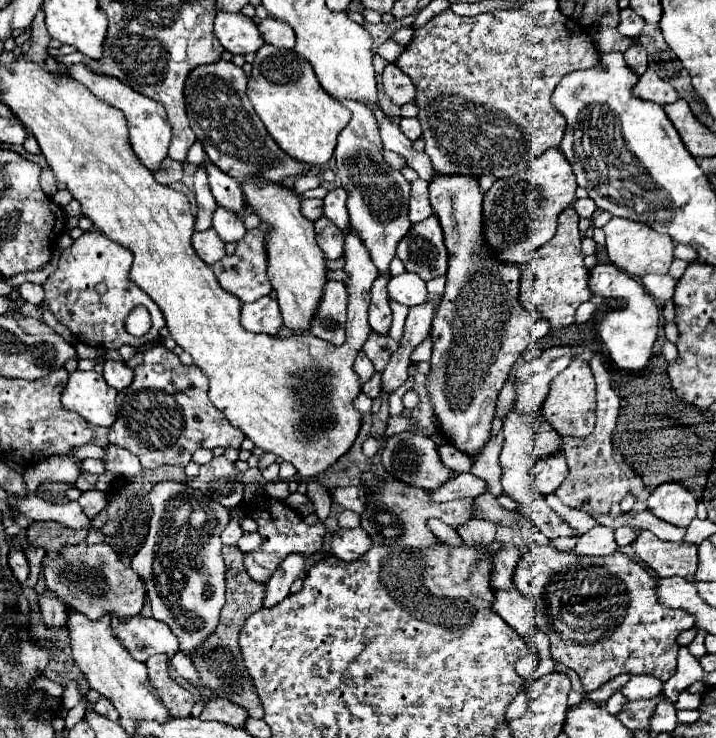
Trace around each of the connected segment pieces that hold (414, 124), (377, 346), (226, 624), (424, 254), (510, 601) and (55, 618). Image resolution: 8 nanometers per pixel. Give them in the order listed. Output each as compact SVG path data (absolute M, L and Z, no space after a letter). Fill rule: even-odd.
M405 117L405 119L399 123L399 127L401 127L401 131L403 131L411 141L415 141L415 139L421 137L421 123L419 123L417 117Z
M371 333L369 339L363 345L363 353L373 361L375 371L383 371L391 359L391 355L397 351L399 343L393 341L389 335L379 335L379 333Z
M225 545L223 557L225 557L225 565L227 565L227 603L221 609L221 619L219 619L217 629L203 641L201 647L197 647L191 653L191 661L199 673L201 683L205 687L209 687L215 697L229 699L231 703L245 707L249 717L263 719L261 699L257 697L253 679L251 679L251 675L243 663L243 653L239 649L239 631L241 631L245 619L263 607L265 583L253 581L247 575L245 565L243 565L243 551L237 545Z
M435 215L427 217L421 223L411 225L407 237L403 237L403 241L399 241L399 245L397 245L397 257L405 263L407 271L417 273L425 281L429 281L433 277L439 277L447 271L447 249L443 245L443 231L441 231L441 225L439 225Z
M495 589L493 611L497 615L501 615L523 639L529 637L529 633L533 629L535 611L533 611L533 603L527 601L527 597L523 597L523 593L519 593L519 591L503 593L503 591Z
M43 589L39 593L39 605L45 617L45 625L49 627L63 627L67 621L67 613L65 613L65 605L59 597L55 597L55 593L49 593L47 589Z

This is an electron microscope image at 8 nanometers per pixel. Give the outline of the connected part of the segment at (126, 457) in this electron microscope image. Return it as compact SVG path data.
M109 445L103 461L105 461L107 469L109 469L113 475L119 475L119 477L125 477L125 475L135 477L135 475L143 473L141 461L139 461L133 453L129 453L127 449L123 449L123 447Z

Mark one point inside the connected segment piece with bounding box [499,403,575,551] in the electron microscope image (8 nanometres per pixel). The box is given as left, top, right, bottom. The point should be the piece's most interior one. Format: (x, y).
(519, 429)

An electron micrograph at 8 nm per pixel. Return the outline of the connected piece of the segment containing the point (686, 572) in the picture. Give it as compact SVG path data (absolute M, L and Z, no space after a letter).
M641 531L633 543L635 555L657 573L657 577L685 577L695 575L697 569L697 545L691 543L667 543L653 537L649 531Z

